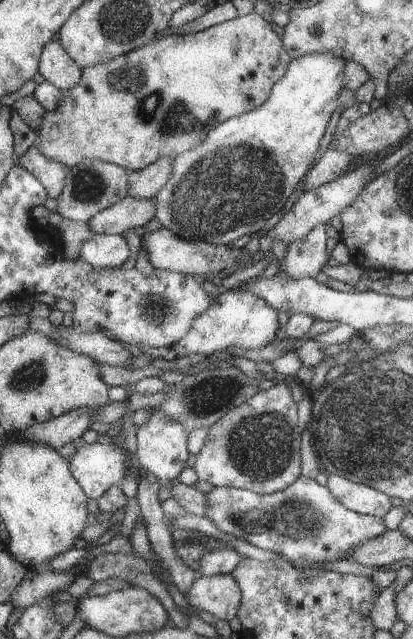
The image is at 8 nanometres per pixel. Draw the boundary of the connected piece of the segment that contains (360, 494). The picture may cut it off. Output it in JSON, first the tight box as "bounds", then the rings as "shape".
{"bounds":[326,475,392,517],"shape":[[[328,475],[326,486],[337,501],[359,515],[383,517],[392,508],[385,494],[336,475]]]}

